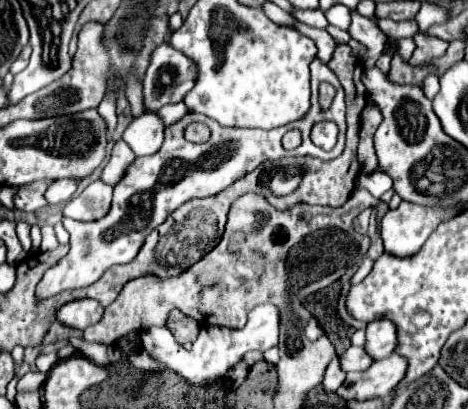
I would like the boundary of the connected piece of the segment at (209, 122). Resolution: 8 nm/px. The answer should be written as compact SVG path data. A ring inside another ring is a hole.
M319 59L311 63L311 93L313 93L313 103L307 117L273 131L229 129L229 127L221 127L213 119L207 119L207 115L199 115L199 113L189 113L175 125L167 127L163 147L151 157L139 157L135 165L129 167L127 175L115 185L111 209L103 219L87 221L87 223L79 223L75 219L63 219L63 227L71 235L71 251L43 275L43 279L37 285L37 297L45 299L67 289L87 287L93 281L97 281L109 267L131 263L137 257L145 237L157 225L161 225L169 213L173 213L177 207L181 207L185 201L193 197L209 197L227 189L231 183L251 173L263 161L273 161L287 155L297 155L297 157L309 155L323 161L331 161L339 157L339 153L343 153L343 147L345 147L345 99L343 99L345 95L335 73L327 65L323 65ZM323 81L331 83L337 89L337 95L329 109L321 109L319 105L319 85ZM195 121L205 123L211 129L211 141L203 145L195 145L183 137L185 127ZM317 121L333 121L339 125L337 145L329 153L311 145L309 133L311 133L311 125ZM291 129L301 131L303 143L299 149L287 153L281 147L281 137Z

